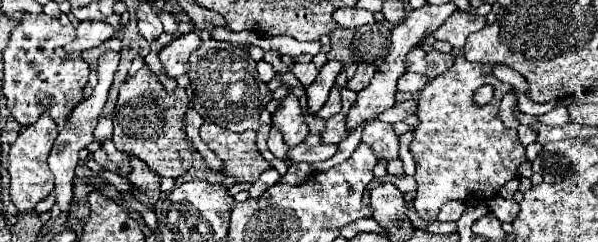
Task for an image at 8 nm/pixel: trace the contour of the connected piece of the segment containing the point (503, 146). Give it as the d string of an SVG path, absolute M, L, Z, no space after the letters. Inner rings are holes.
M457 55L455 63L441 73L439 77L435 77L433 81L427 83L427 87L419 93L419 109L417 109L417 117L421 119L421 123L415 127L415 139L411 141L409 149L411 155L415 159L417 171L415 171L415 181L417 181L417 197L413 199L413 207L419 213L421 219L425 219L427 223L437 221L437 215L441 211L441 207L451 201L471 202L473 199L487 199L497 195L497 191L511 181L513 177L517 177L517 167L527 159L523 155L523 145L517 137L517 131L507 129L497 113L499 113L499 103L501 97L511 89L509 85L501 83L499 79L495 79L491 75L491 67L493 65L483 65L483 63L471 63L467 61L463 55ZM481 85L493 85L495 87L495 99L485 105L485 107L477 107L473 103L473 93L475 89L479 89Z

